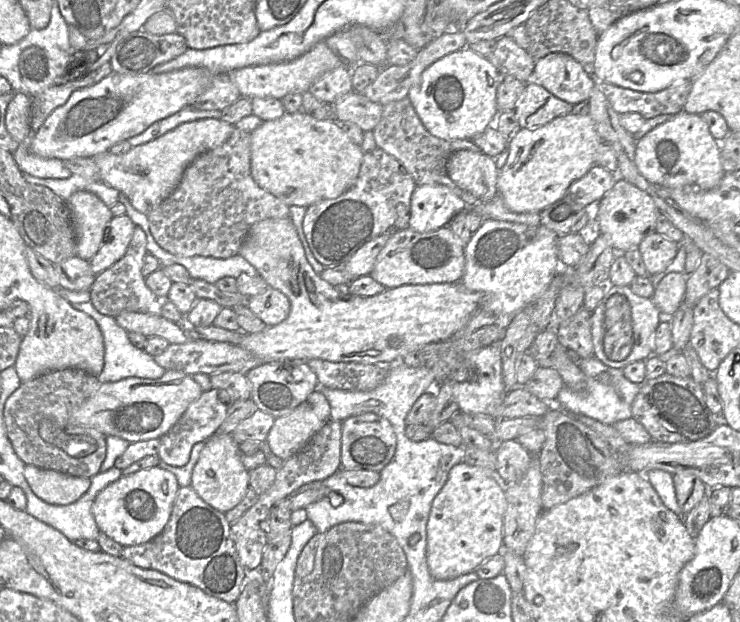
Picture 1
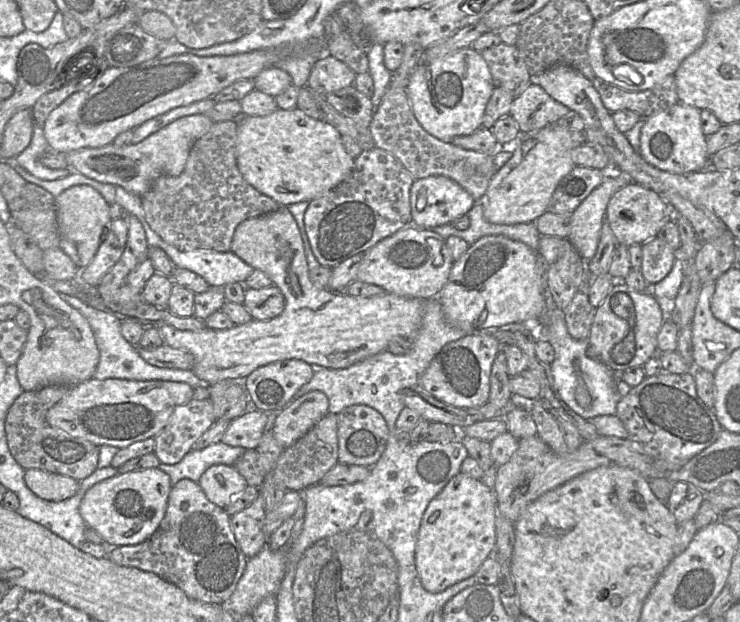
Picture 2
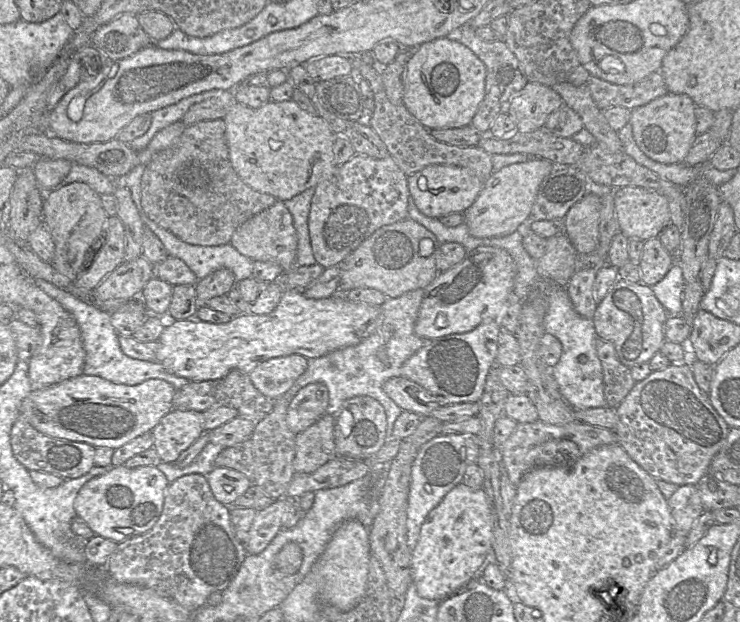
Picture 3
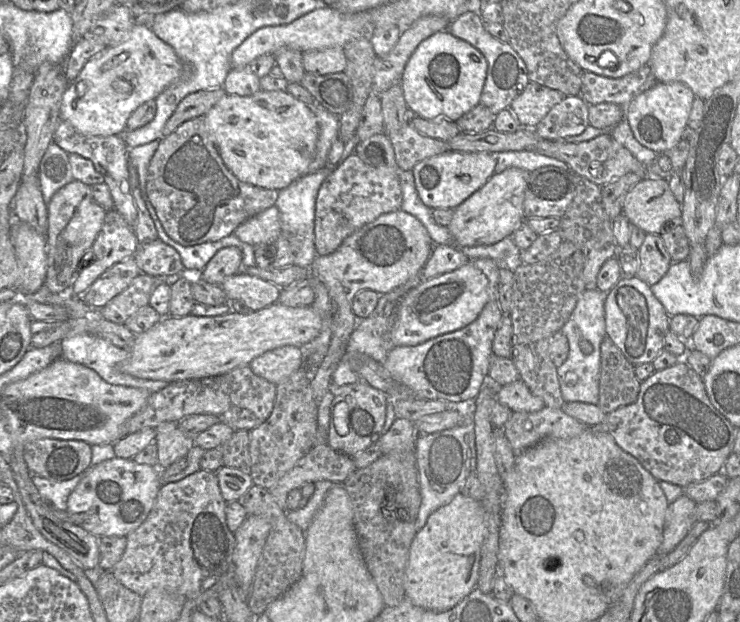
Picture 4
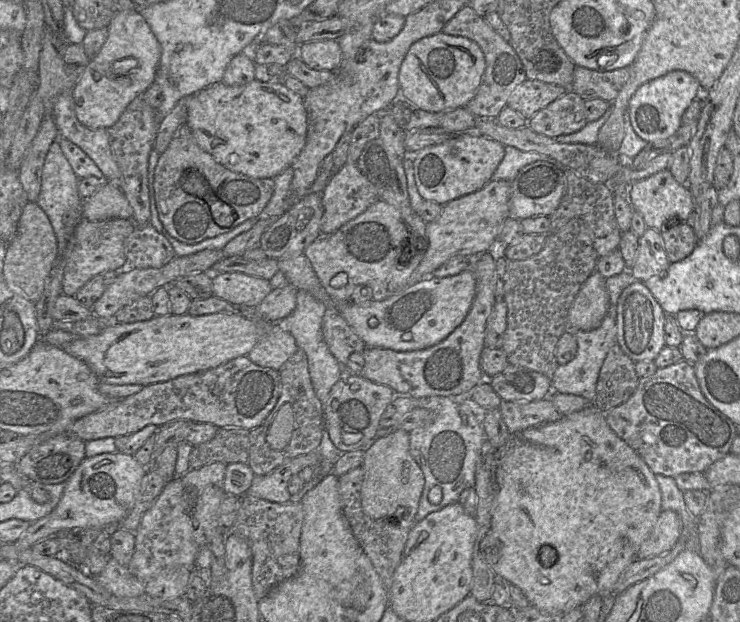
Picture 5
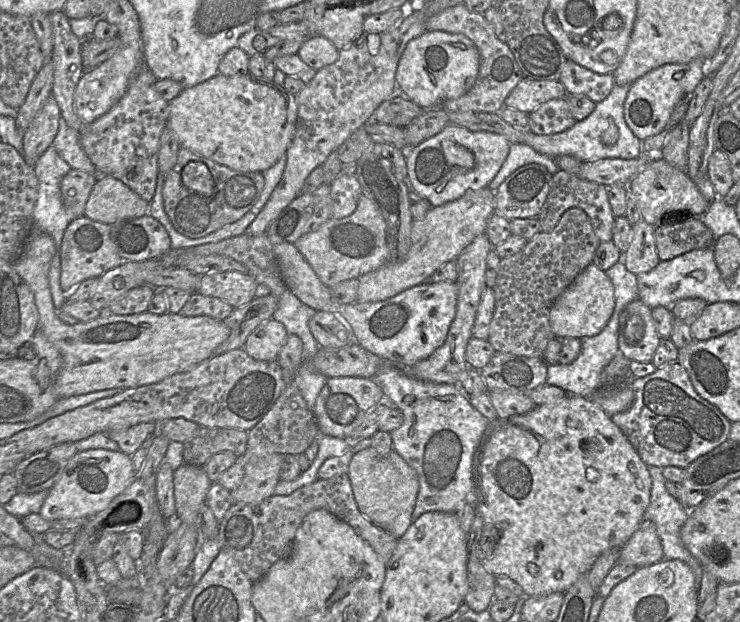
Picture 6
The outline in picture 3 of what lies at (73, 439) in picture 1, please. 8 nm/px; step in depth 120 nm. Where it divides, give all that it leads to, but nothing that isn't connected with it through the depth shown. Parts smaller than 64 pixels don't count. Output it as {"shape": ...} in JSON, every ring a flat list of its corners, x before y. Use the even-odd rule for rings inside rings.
{"shape":[[22,415,11,429,11,447,15,458,29,471,51,473,66,479,75,479,88,473,93,466,95,447,85,443,55,438,37,431]]}

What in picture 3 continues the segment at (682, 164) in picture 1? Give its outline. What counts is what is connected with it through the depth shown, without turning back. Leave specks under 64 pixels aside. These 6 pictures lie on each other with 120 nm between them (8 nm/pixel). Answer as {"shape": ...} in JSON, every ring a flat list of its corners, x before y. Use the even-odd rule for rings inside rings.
{"shape":[[667,93,632,109,629,123,638,147,651,159,663,164,684,163,697,136,696,104,686,94],[588,192,567,212,564,220,564,233,577,253,588,254,599,245,601,197]]}

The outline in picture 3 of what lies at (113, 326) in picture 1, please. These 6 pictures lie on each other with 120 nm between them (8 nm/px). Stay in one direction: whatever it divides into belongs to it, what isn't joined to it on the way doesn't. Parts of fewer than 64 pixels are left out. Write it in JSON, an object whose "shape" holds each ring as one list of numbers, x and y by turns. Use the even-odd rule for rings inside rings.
{"shape":[[35,278,34,282,48,296,59,302,76,320,86,353,83,368,84,375,99,376,115,384,131,386,141,384,149,379,161,379,170,383,176,390,190,382,186,378,170,373,159,362,138,360,125,355,120,348,119,335,111,324,111,314,108,312,102,311,88,302,74,297,71,293,43,279]]}

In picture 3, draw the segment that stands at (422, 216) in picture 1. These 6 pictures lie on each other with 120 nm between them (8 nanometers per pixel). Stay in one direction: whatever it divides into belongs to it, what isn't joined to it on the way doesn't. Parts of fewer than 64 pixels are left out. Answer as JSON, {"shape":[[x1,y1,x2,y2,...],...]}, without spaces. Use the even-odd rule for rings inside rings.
{"shape":[[429,165,408,176,408,189,419,211,437,219,452,213,464,213,475,202,484,184,469,169,452,165]]}

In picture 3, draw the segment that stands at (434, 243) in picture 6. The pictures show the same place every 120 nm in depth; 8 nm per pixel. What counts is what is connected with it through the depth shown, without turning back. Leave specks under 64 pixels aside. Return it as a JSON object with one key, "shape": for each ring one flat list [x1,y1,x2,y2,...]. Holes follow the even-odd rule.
{"shape":[[532,158,493,172,475,202,463,213,469,233,476,238,495,238,515,232,521,224,530,219,538,190,555,165,547,159]]}

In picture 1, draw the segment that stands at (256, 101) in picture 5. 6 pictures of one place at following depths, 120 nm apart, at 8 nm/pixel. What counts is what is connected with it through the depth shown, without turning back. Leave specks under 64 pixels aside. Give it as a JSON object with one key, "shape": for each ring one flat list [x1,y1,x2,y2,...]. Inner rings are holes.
{"shape":[[285,113,282,117,263,121,251,135,251,175,264,190,280,199,287,206,310,205,341,196,356,183,364,152,341,129,337,121,317,120,306,113]]}

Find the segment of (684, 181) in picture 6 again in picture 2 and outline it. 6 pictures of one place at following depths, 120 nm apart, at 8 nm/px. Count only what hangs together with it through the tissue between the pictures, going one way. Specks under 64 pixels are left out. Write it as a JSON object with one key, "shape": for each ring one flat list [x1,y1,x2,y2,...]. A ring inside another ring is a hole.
{"shape":[[635,182,614,193,607,205,605,215,616,242,626,247,634,243,643,244,656,237,659,230,671,218,673,219,672,209,661,195]]}

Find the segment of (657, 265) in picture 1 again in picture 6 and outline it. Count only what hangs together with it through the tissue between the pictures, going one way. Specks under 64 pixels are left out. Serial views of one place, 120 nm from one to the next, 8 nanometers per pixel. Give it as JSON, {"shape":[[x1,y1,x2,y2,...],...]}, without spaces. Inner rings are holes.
{"shape":[[643,218,632,225,630,244,622,259,629,272,635,275,646,273,660,262,654,231,655,226,648,224]]}

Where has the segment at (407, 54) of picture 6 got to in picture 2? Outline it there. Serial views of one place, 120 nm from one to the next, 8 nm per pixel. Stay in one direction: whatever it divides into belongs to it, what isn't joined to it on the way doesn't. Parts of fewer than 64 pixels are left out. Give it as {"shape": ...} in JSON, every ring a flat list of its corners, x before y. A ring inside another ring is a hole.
{"shape":[[472,47,453,51,414,69,406,87,412,111,421,126,432,136,452,142,456,136,469,135,482,127,488,101,494,91,490,69]]}

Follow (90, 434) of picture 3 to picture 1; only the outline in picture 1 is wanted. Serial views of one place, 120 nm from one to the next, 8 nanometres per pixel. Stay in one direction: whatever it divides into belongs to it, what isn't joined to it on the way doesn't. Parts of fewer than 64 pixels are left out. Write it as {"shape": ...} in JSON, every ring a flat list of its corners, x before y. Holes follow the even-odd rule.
{"shape":[[166,370,158,379,128,377,102,383,91,397,72,411,69,423,93,428,105,436,118,436,129,443,157,439,168,432,202,393,201,386,191,376,177,370]]}

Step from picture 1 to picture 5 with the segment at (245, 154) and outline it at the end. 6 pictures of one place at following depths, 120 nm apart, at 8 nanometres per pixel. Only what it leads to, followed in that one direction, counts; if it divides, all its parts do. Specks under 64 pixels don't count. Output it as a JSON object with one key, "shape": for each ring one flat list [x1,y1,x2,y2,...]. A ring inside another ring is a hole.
{"shape":[[184,124,177,129,167,149,159,155,154,172,153,189,158,217,165,230,179,242,197,244,205,239,228,233,248,219,257,218,272,198,275,184,273,179,251,178,220,165,199,147,191,129],[187,169,194,169,202,175,210,191,210,203,182,189,181,176]]}

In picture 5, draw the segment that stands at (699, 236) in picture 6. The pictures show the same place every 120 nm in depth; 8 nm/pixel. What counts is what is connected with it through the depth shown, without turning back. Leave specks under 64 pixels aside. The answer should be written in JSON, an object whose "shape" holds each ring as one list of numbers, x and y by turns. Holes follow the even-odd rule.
{"shape":[[675,223,661,232,664,248,670,263,678,262,689,256,699,243,693,227,689,223]]}

